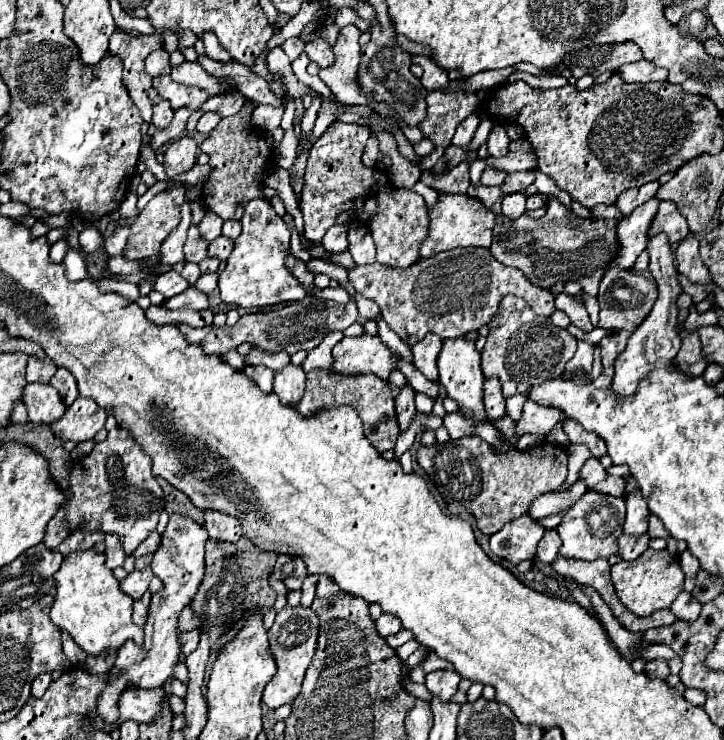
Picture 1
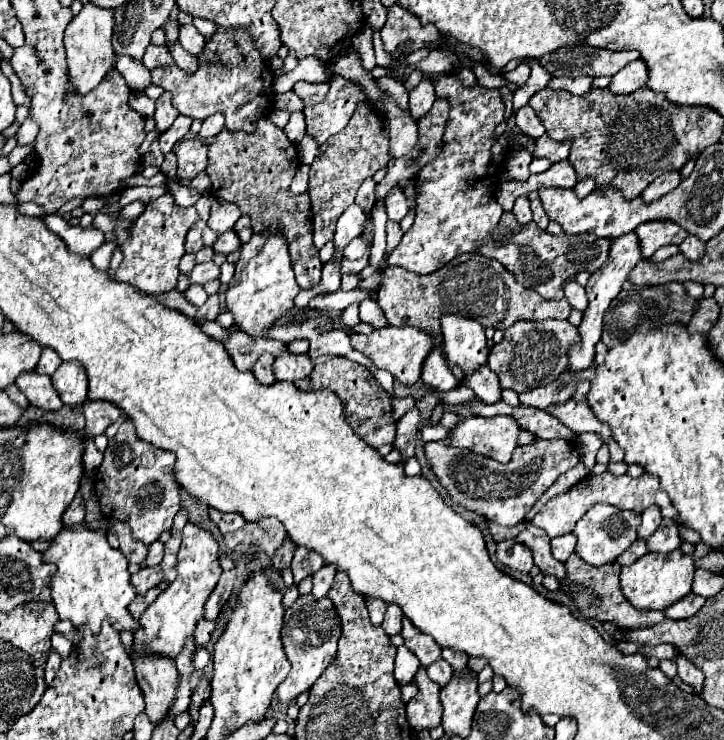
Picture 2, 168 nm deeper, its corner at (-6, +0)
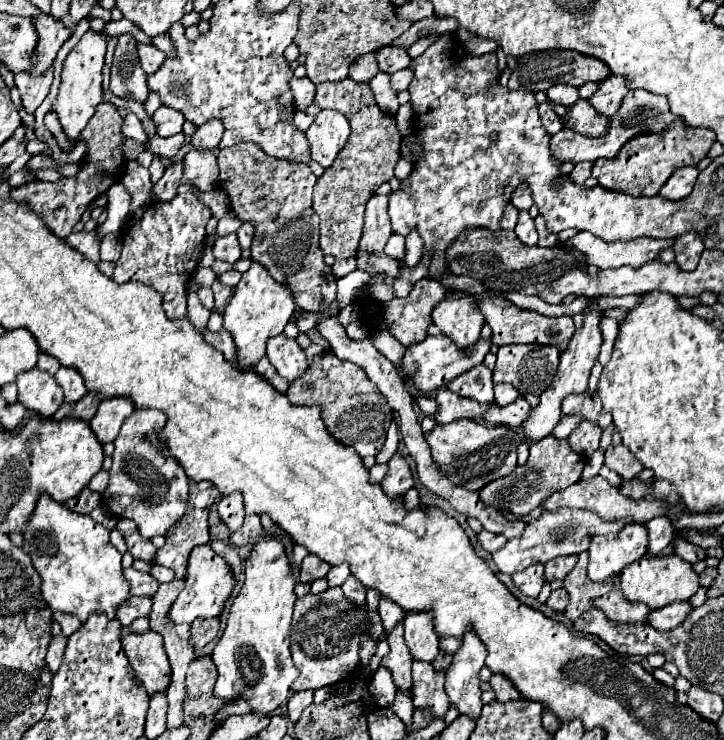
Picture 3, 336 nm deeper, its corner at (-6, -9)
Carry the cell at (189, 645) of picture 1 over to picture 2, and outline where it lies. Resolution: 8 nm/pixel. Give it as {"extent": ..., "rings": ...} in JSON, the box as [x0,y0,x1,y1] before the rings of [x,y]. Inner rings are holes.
{"extent":[194,619,214,645],"rings":[[[200,619],[198,625],[196,625],[196,633],[194,633],[194,641],[196,645],[206,645],[212,637],[212,631],[214,631],[214,621],[208,621],[208,619]]]}

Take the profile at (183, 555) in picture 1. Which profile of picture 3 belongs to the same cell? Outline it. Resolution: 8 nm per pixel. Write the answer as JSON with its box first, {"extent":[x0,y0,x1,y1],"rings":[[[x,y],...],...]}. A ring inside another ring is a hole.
{"extent":[168,544,234,624],"rings":[[[208,544],[196,546],[188,560],[188,580],[184,584],[184,590],[172,604],[172,612],[168,614],[168,618],[174,624],[192,624],[192,620],[196,620],[198,616],[214,618],[222,612],[232,590],[234,590],[234,572],[230,564],[226,564],[226,560],[218,556]]]}

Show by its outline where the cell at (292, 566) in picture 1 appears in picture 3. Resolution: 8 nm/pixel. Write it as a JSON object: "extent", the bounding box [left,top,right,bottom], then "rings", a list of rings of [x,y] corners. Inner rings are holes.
{"extent":[300,554,330,582],"rings":[[[308,554],[300,566],[300,582],[314,582],[318,578],[326,578],[328,570],[330,570],[330,566],[326,562],[322,562],[314,554]]]}

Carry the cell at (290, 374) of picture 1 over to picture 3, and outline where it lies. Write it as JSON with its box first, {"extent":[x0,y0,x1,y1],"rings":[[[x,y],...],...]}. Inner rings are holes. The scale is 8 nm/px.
{"extent":[268,334,308,382],"rings":[[[284,334],[268,340],[268,358],[278,374],[288,382],[300,378],[308,368],[304,350],[296,344],[294,338],[286,338]]]}

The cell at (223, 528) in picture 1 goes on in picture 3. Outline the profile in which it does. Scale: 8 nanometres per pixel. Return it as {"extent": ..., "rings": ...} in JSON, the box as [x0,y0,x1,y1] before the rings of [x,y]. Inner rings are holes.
{"extent":[218,492,244,532],"rings":[[[240,492],[222,496],[222,500],[218,502],[218,512],[220,512],[222,520],[226,522],[226,526],[230,528],[230,532],[238,530],[244,522],[244,502],[242,502]]]}

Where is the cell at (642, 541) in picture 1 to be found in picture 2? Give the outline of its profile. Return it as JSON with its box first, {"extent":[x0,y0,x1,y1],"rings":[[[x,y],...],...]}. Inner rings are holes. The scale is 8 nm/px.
{"extent":[644,519,682,553],"rings":[[[662,519],[660,527],[648,539],[644,539],[644,543],[648,547],[648,553],[668,553],[678,549],[682,543],[678,537],[678,525],[672,519]]]}

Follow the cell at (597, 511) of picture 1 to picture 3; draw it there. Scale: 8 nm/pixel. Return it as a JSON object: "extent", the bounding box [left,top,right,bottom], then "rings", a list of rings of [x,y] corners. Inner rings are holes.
{"extent":[588,524,648,582],"rings":[[[628,524],[628,528],[616,534],[594,536],[588,554],[590,554],[588,576],[594,582],[602,582],[604,578],[622,572],[622,568],[648,554],[646,526]]]}

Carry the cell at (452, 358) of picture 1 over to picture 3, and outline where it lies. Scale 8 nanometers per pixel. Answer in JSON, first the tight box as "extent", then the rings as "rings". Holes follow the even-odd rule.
{"extent":[432,292,484,350],"rings":[[[450,292],[446,294],[438,304],[436,308],[432,310],[432,320],[434,324],[440,328],[442,334],[450,336],[452,342],[464,350],[472,348],[476,344],[476,340],[480,338],[480,330],[484,326],[484,316],[480,312],[480,308],[476,306],[476,300],[472,300],[472,296],[464,294],[464,292]]]}

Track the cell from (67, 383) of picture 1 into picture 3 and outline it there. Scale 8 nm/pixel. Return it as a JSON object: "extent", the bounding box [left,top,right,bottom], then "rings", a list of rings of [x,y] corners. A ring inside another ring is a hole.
{"extent":[54,366,88,404],"rings":[[[60,366],[60,370],[54,374],[56,382],[62,386],[64,390],[64,400],[68,404],[76,404],[88,390],[84,386],[84,380],[80,376],[80,372],[76,372],[74,368],[66,368],[66,366]]]}

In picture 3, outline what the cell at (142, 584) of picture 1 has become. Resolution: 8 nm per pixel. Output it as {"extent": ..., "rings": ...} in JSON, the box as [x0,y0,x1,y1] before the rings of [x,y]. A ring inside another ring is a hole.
{"extent":[124,568,160,596],"rings":[[[126,568],[124,578],[130,584],[130,594],[132,596],[152,596],[152,592],[156,592],[156,588],[160,586],[156,580],[152,580],[150,574],[138,572],[134,568]]]}

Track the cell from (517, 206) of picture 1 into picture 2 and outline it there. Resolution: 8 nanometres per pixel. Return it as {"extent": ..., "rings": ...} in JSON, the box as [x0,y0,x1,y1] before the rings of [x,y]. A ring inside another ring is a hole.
{"extent":[512,197,532,225],"rings":[[[520,197],[520,199],[516,199],[512,213],[516,215],[516,219],[518,219],[520,225],[530,223],[530,221],[532,221],[532,213],[530,213],[530,199],[528,199],[528,197]]]}

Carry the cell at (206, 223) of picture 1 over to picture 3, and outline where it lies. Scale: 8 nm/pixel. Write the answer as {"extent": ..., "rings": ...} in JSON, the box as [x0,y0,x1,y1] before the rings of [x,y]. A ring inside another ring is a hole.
{"extent":[218,212,242,236],"rings":[[[228,212],[228,214],[218,222],[218,236],[234,234],[240,226],[242,226],[242,222],[236,218],[236,214],[234,214],[234,212]]]}

